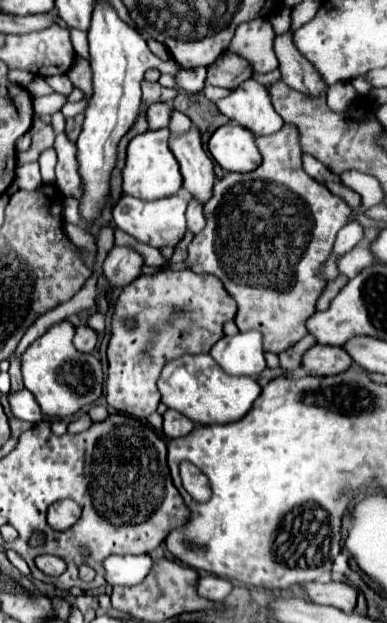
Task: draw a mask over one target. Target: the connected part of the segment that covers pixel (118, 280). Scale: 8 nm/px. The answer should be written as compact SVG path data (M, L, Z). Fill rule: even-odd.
M113 247L103 263L105 279L111 287L127 287L141 275L143 257L129 247Z

